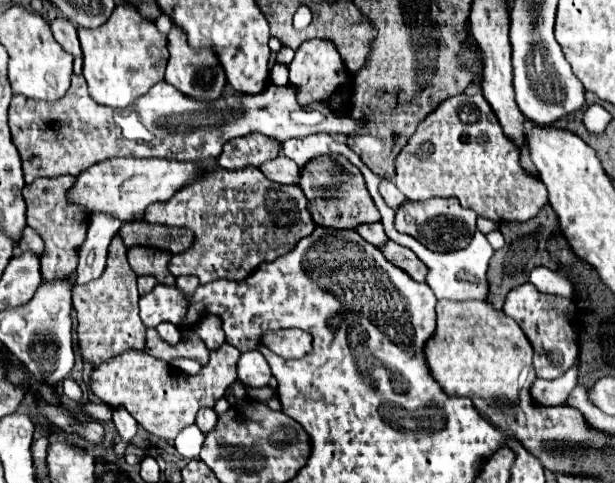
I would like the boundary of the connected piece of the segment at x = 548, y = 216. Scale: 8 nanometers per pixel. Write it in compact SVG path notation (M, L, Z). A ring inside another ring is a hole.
M544 206L534 218L530 218L530 222L504 222L500 226L500 232L506 238L504 248L500 248L498 252L494 252L492 260L490 260L490 270L488 270L488 280L490 280L490 294L488 294L488 302L496 308L502 310L502 304L506 300L506 294L528 282L528 276L532 272L532 268L536 266L550 266L550 270L558 270L558 262L550 256L546 244L552 236L558 236L560 226L558 226L558 218L554 214L554 210L548 206Z

